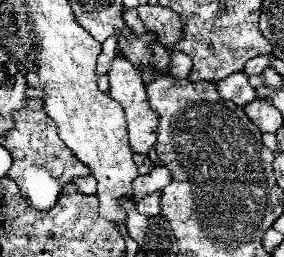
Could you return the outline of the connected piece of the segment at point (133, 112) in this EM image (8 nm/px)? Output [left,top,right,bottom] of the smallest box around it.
[108,55,158,155]

